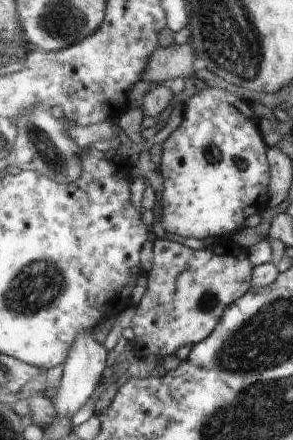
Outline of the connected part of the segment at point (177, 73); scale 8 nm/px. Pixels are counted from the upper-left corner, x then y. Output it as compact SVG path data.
M189 41L181 45L175 44L170 48L159 46L151 58L149 69L144 74L144 80L154 84L167 84L168 81L182 78L188 82L191 78L196 77L194 70L196 58L194 46L190 46Z

